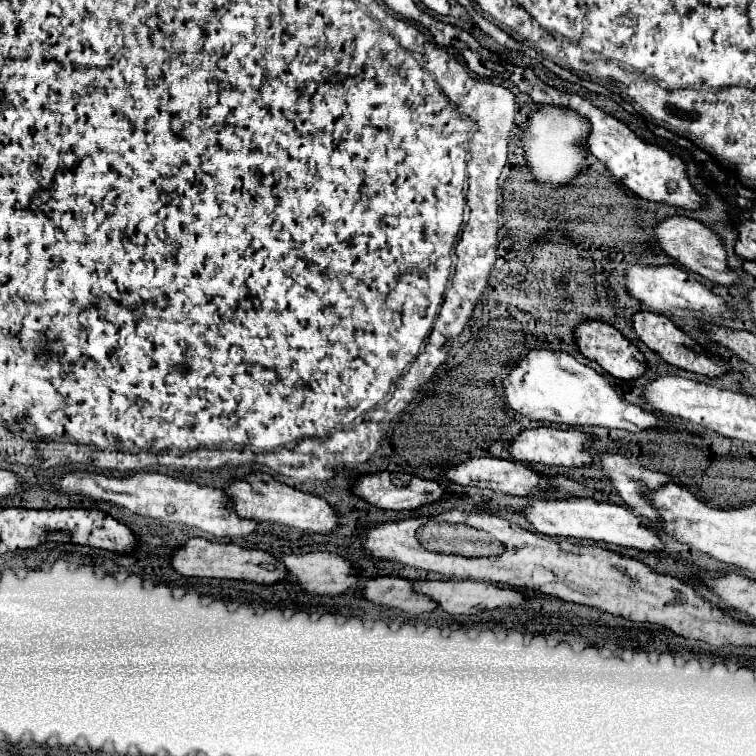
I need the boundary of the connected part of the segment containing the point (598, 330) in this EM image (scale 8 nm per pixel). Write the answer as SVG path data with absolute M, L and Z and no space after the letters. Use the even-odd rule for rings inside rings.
M585 320L575 330L575 342L577 342L577 346L579 346L579 350L581 350L581 354L585 358L597 362L605 372L609 372L615 378L633 380L633 378L639 378L643 374L643 370L645 370L645 358L643 358L643 354L637 350L637 346L633 346L611 324L605 324L601 320Z

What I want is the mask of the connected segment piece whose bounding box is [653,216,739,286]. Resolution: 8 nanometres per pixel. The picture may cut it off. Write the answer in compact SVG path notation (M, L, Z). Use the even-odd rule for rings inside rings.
M669 216L669 218L663 218L655 224L653 228L653 234L657 238L657 244L661 246L661 250L675 258L681 266L705 276L707 280L711 282L717 282L717 284L735 284L739 282L739 276L735 272L731 272L731 268L727 266L725 262L725 250L723 250L723 242L719 240L719 236L715 236L707 226L703 226L701 222L693 220L693 218L687 218L687 216Z

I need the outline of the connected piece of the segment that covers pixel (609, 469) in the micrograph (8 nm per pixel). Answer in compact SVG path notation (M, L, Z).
M601 452L599 462L601 462L603 476L617 488L623 502L631 508L637 508L637 512L649 518L651 522L657 520L657 512L653 510L649 500L641 496L641 486L647 484L649 488L659 488L661 484L667 484L667 482L679 482L677 478L671 478L667 474L651 472L643 466L635 466L623 454Z

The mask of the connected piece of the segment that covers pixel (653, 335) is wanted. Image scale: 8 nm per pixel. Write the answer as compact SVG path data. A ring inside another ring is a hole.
M641 310L641 312L635 312L633 314L633 330L637 334L637 338L649 346L653 352L657 352L665 362L677 366L677 368L683 368L683 370L689 370L689 372L697 372L697 374L705 374L709 378L713 376L721 376L723 372L729 370L729 364L725 360L721 360L719 356L713 358L707 358L701 350L701 346L691 340L687 334L683 334L667 316L663 314L655 314L655 312L649 312L649 310Z

